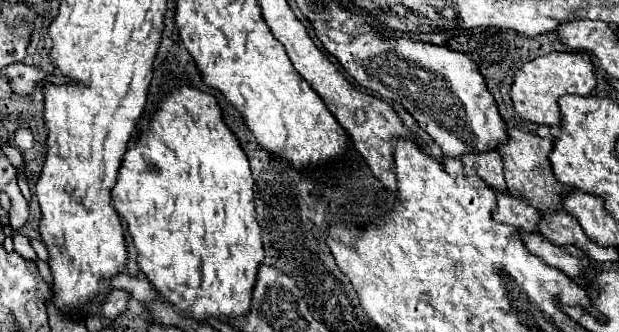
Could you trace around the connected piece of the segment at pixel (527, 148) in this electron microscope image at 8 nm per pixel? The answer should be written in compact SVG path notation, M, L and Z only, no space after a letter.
M507 128L507 142L499 144L499 152L503 156L503 168L505 168L505 182L509 192L523 194L537 210L553 212L561 210L561 192L569 192L571 188L561 184L551 170L549 154L553 152L553 142L539 138L537 134L523 132L519 128Z

